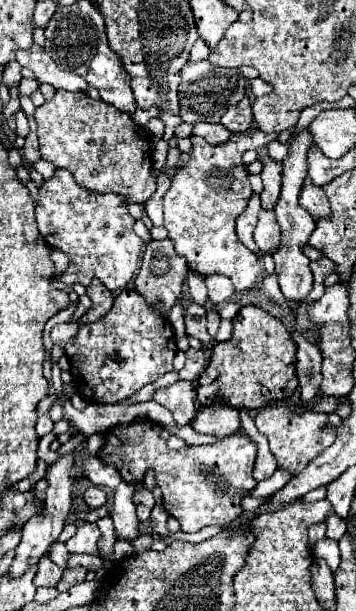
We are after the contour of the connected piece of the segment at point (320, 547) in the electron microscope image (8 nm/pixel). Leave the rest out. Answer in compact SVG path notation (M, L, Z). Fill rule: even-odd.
M325 537L325 539L321 539L321 541L315 543L313 553L315 553L317 557L325 559L331 571L335 571L335 569L339 567L339 545L337 545L337 541L331 541L331 539Z

